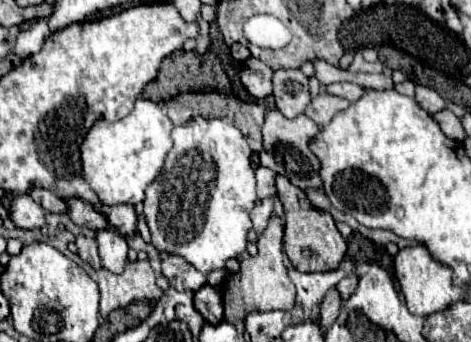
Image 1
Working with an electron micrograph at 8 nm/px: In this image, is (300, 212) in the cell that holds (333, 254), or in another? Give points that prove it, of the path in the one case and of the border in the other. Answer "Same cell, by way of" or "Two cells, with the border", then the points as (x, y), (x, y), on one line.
Same cell, by way of (331, 254)

